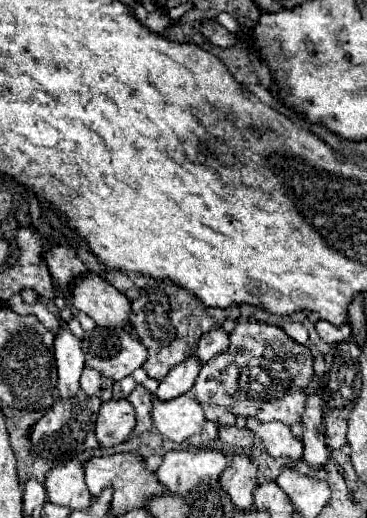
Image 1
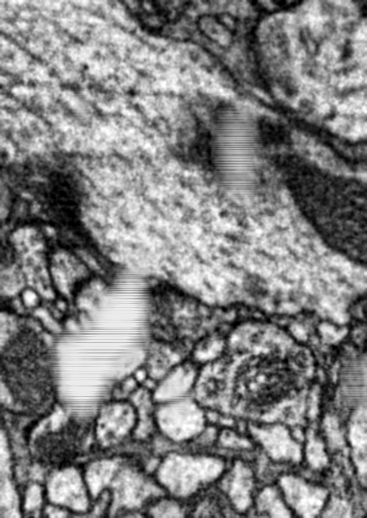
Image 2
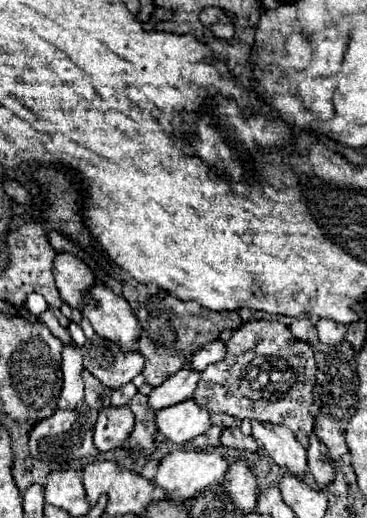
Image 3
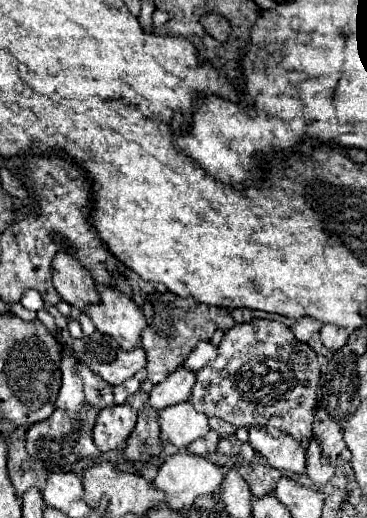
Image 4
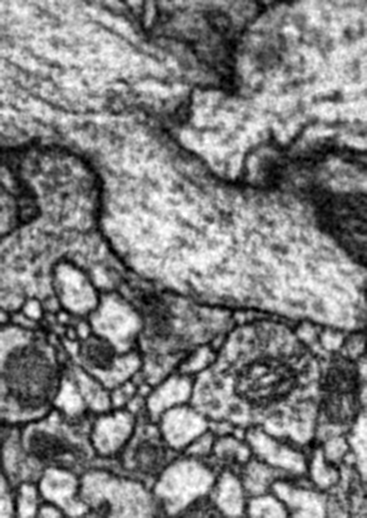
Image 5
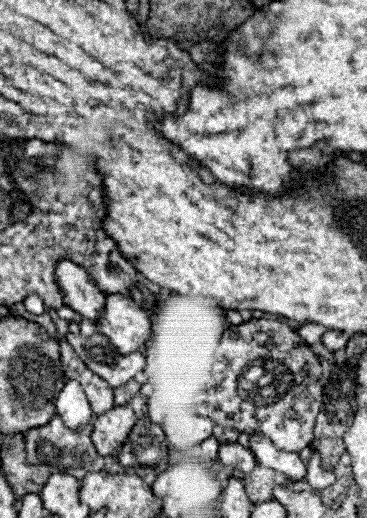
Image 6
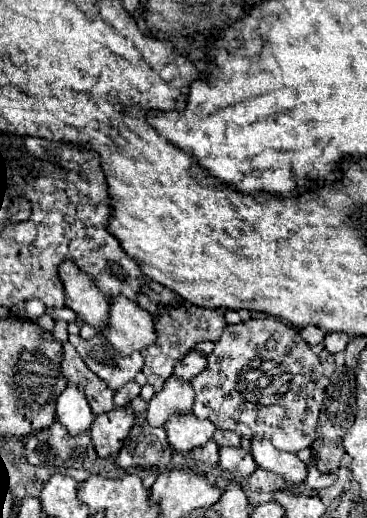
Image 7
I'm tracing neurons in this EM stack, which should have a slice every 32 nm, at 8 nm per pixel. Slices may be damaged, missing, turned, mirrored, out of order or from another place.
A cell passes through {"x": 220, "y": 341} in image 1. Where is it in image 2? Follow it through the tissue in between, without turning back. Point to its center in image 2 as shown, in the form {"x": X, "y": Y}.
{"x": 210, "y": 349}

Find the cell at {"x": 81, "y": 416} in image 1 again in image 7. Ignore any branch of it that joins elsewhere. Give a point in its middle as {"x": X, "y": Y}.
{"x": 52, "y": 447}

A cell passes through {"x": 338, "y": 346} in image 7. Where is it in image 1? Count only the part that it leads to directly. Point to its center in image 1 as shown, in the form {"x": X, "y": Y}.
{"x": 333, "y": 335}

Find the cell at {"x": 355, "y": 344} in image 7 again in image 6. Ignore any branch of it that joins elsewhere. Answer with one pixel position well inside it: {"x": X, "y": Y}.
{"x": 357, "y": 345}

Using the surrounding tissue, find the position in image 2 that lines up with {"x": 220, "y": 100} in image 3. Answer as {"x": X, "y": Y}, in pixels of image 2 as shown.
{"x": 218, "y": 104}

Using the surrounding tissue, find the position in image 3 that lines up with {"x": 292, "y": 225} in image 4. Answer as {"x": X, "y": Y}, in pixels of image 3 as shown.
{"x": 293, "y": 226}

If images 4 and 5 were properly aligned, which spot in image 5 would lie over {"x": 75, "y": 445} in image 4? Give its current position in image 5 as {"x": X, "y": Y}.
{"x": 72, "y": 443}

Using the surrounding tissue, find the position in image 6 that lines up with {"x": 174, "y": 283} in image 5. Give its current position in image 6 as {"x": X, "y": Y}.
{"x": 176, "y": 285}

